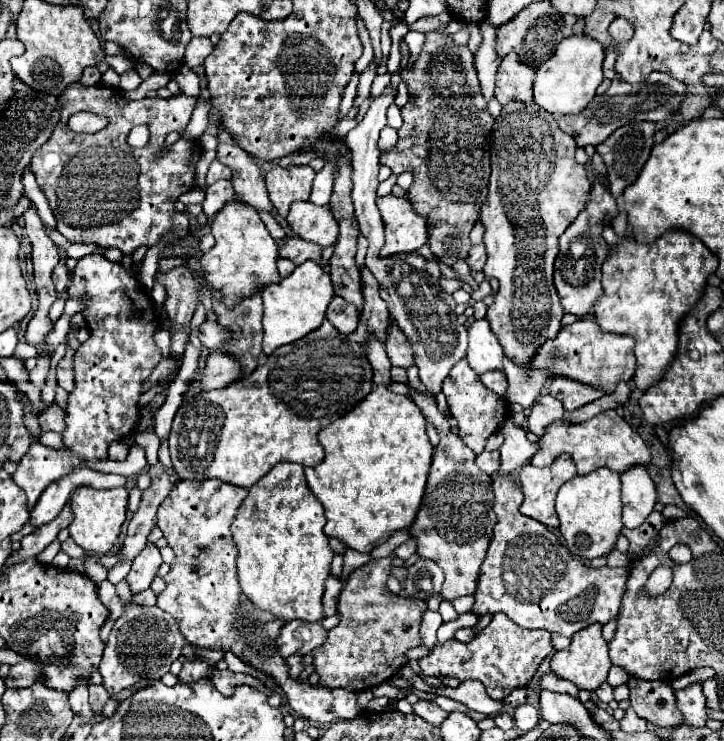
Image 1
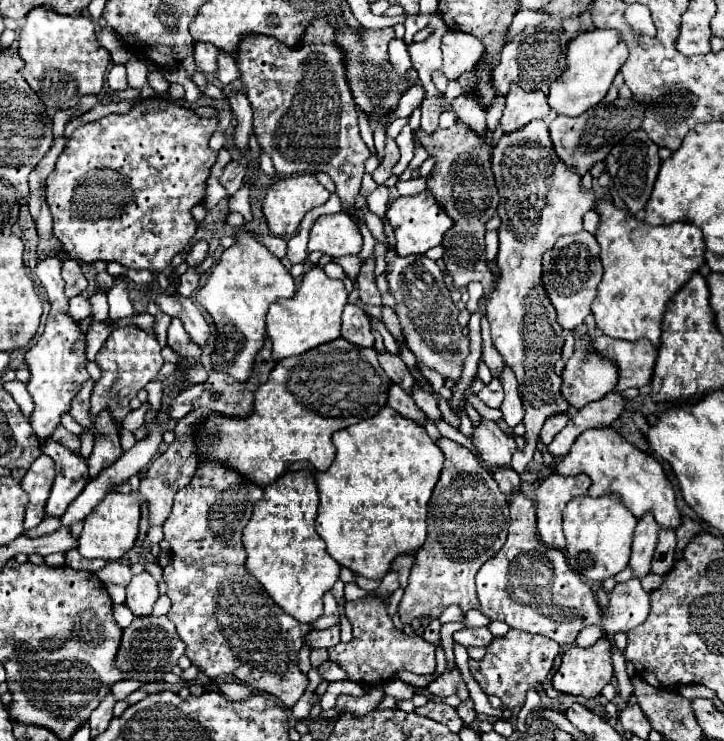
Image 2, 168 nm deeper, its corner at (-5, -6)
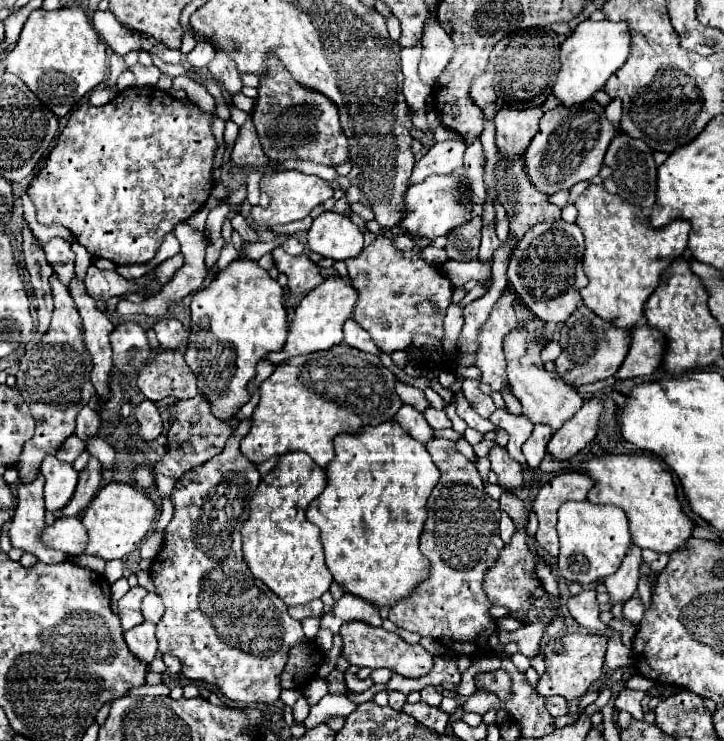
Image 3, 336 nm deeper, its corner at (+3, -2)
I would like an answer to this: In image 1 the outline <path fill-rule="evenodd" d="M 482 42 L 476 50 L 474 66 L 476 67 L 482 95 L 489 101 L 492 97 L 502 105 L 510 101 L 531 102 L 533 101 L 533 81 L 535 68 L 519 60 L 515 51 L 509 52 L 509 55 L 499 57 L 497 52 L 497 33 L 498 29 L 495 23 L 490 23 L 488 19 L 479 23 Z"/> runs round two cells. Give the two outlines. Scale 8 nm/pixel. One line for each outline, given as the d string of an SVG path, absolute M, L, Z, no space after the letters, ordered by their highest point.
M488 19L479 23L482 42L476 50L474 66L476 67L482 95L489 101L495 94L495 74L501 64L502 57L497 52L497 33L495 23Z
M515 51L502 57L501 64L495 74L494 97L502 105L510 101L533 101L533 81L535 68L519 60Z

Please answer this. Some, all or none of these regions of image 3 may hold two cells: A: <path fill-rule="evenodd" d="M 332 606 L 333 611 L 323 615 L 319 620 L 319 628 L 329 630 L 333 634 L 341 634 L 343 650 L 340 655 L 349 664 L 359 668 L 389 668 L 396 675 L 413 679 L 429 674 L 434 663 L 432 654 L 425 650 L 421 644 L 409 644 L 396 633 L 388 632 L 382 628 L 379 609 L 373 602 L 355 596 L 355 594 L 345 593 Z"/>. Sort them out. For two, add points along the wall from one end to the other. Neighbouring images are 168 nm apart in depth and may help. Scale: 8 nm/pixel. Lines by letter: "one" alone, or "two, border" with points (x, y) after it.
A: two, border (380, 627), (361, 619), (351, 619), (338, 629), (338, 633)

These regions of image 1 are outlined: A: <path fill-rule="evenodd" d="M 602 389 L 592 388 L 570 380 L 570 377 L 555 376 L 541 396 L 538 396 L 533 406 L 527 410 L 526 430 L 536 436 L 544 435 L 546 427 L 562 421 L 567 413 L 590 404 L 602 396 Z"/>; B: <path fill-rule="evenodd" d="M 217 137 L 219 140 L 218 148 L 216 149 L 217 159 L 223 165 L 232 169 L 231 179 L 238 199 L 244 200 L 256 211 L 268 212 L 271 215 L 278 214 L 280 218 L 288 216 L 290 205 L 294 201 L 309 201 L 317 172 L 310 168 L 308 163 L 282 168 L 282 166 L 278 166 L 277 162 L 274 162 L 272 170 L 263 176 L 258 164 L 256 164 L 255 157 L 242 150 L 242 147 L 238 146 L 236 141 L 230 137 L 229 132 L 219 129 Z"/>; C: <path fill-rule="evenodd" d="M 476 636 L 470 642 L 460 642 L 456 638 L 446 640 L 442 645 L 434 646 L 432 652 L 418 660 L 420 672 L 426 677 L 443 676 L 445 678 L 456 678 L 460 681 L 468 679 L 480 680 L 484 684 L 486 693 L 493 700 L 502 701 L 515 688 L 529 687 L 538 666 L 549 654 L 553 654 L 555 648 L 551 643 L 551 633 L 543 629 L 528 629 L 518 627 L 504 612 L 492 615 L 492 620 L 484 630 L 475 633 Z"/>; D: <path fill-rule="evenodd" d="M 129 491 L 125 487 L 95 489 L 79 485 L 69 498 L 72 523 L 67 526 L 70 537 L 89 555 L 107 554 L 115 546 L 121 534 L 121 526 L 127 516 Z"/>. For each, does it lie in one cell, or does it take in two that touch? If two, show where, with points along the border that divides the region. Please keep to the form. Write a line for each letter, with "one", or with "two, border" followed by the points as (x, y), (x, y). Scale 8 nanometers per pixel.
A: two, border (547, 390), (560, 402), (566, 413)
B: two, border (263, 176), (267, 196), (276, 213)
C: one
D: one

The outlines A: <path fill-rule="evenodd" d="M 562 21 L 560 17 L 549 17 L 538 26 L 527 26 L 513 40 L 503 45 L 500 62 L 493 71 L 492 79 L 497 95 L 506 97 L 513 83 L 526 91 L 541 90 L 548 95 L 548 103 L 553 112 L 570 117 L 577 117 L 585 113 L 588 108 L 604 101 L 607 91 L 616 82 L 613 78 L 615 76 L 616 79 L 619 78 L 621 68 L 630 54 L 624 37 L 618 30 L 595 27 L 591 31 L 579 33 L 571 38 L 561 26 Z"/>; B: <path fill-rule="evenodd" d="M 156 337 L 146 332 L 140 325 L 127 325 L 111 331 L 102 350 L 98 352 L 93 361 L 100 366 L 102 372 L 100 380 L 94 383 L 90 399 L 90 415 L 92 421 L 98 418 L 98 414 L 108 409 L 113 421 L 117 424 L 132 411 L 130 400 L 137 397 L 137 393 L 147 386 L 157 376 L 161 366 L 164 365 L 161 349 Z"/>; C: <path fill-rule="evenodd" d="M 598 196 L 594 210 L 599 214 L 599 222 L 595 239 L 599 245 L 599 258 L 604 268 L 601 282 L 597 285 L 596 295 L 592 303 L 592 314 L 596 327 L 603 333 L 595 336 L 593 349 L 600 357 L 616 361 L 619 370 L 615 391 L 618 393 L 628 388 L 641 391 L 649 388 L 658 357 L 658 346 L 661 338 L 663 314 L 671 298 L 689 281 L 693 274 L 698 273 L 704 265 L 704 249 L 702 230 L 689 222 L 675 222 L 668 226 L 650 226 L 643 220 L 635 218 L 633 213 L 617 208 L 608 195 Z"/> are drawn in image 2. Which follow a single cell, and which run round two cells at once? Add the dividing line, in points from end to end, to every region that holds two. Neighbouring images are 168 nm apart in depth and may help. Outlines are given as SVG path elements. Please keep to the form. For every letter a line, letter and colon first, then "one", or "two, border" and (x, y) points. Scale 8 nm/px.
A: two, border (571, 38), (566, 48), (565, 68), (550, 84), (547, 91), (548, 94)
B: one
C: two, border (603, 334), (628, 340), (646, 337), (657, 347)

